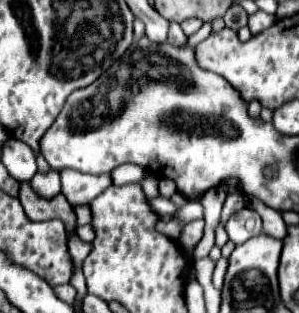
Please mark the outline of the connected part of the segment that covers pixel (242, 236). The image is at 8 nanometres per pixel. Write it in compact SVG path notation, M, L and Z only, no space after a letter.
M244 209L244 211L240 211L240 213L236 213L228 219L226 233L228 233L228 239L232 243L240 245L240 243L248 241L250 237L260 235L262 233L260 225L262 225L262 221L256 215L256 211L254 209Z

